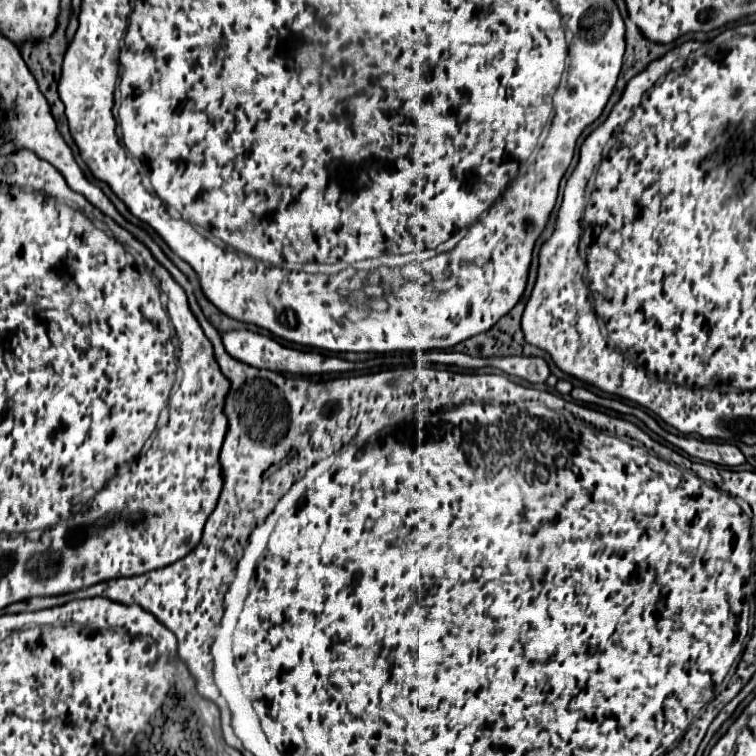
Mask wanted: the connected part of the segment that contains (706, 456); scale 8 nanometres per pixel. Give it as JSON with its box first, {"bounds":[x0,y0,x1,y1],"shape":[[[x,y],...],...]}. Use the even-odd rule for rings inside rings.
{"bounds":[647,415,747,465],"shape":[[[647,415],[647,427],[651,431],[655,431],[657,435],[661,435],[665,441],[669,441],[671,445],[683,449],[685,453],[689,453],[691,457],[697,457],[701,461],[709,461],[709,463],[717,463],[717,465],[743,465],[747,459],[741,453],[741,449],[737,449],[731,443],[719,443],[719,441],[705,441],[705,439],[695,439],[695,437],[685,437],[685,435],[673,435],[667,433],[651,415]]]}

